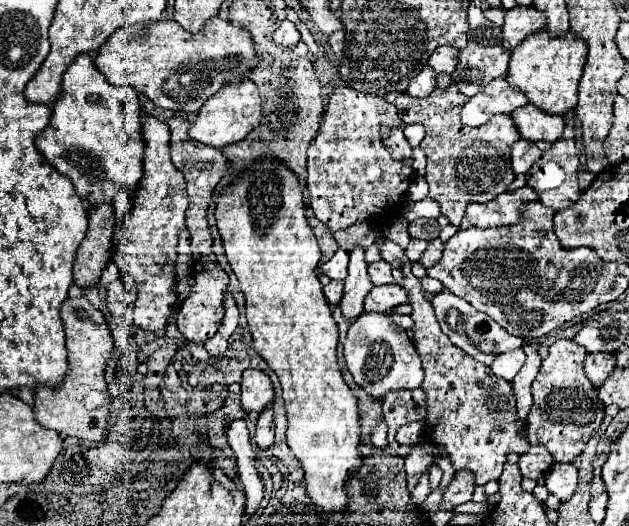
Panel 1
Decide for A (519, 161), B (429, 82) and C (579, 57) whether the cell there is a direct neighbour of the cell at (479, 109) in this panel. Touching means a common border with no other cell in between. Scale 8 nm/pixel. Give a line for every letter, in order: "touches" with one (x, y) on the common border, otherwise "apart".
A: apart
B: apart
C: touches (516, 88)

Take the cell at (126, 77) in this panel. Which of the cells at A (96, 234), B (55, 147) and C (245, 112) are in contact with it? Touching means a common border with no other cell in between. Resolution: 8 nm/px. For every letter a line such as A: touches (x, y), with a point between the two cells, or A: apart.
A: apart
B: touches (113, 83)
C: touches (217, 92)

